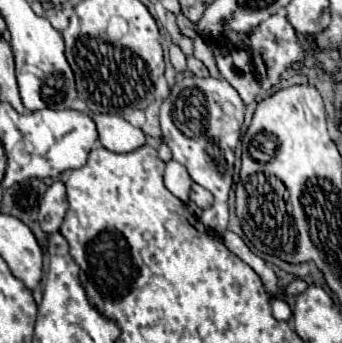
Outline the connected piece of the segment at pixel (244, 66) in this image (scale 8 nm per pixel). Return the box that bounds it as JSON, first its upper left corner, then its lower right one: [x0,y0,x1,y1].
[234,46,252,74]

